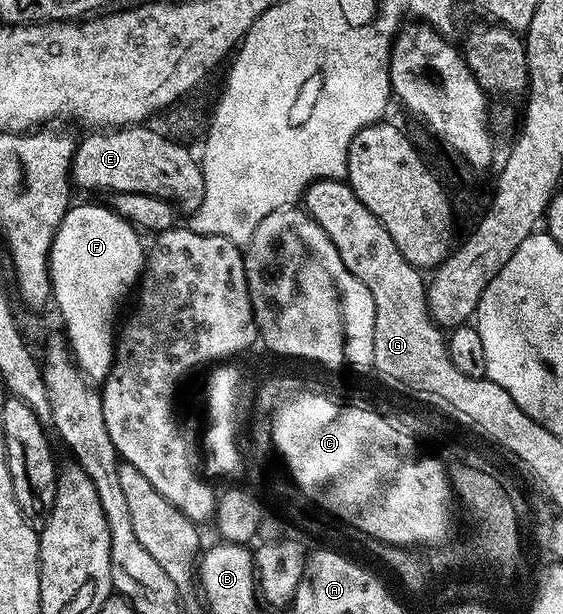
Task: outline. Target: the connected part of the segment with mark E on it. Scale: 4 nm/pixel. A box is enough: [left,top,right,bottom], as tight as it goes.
[72,126,204,214]

